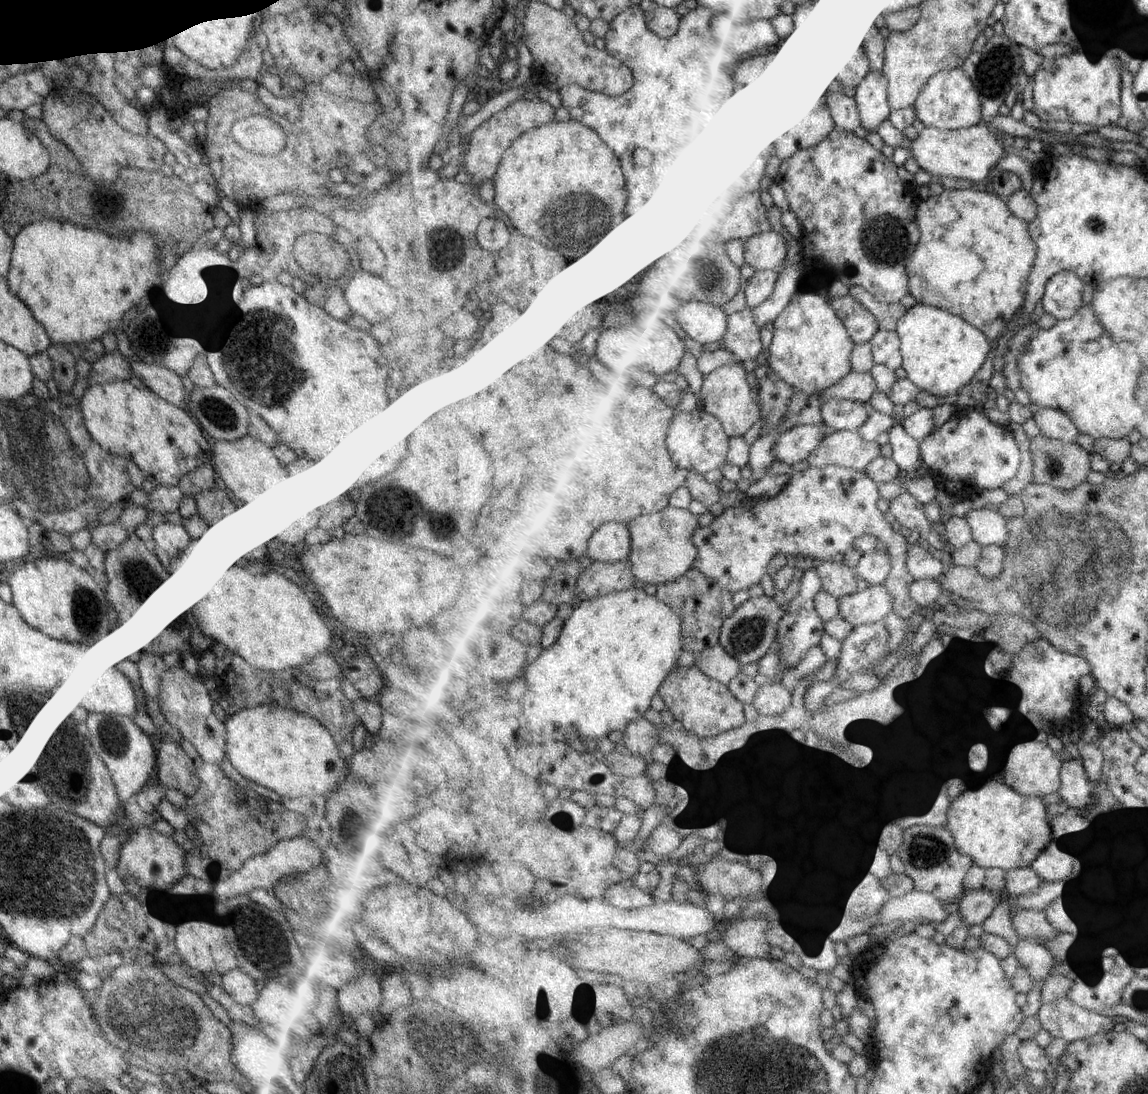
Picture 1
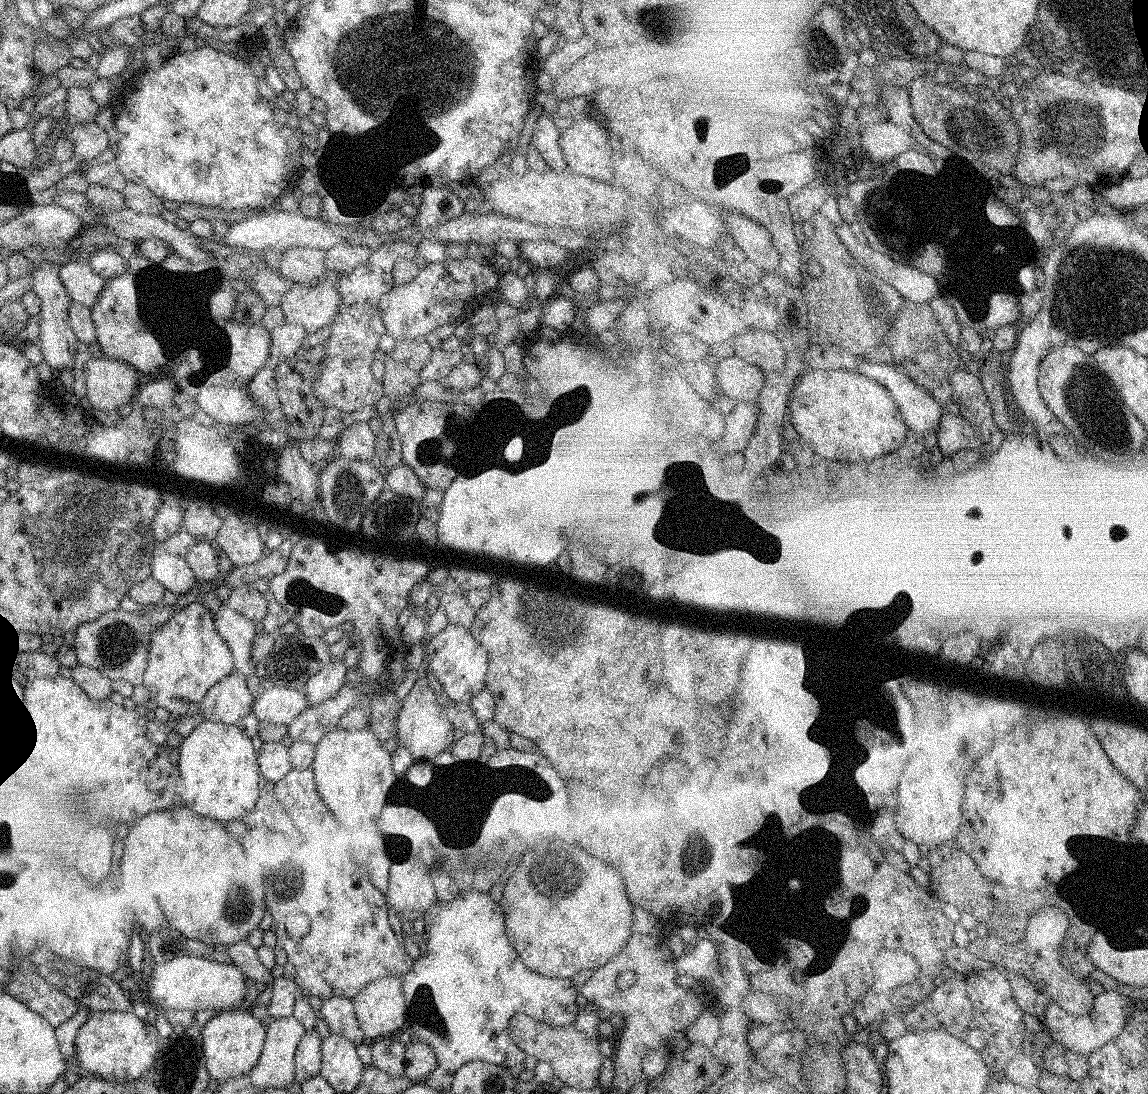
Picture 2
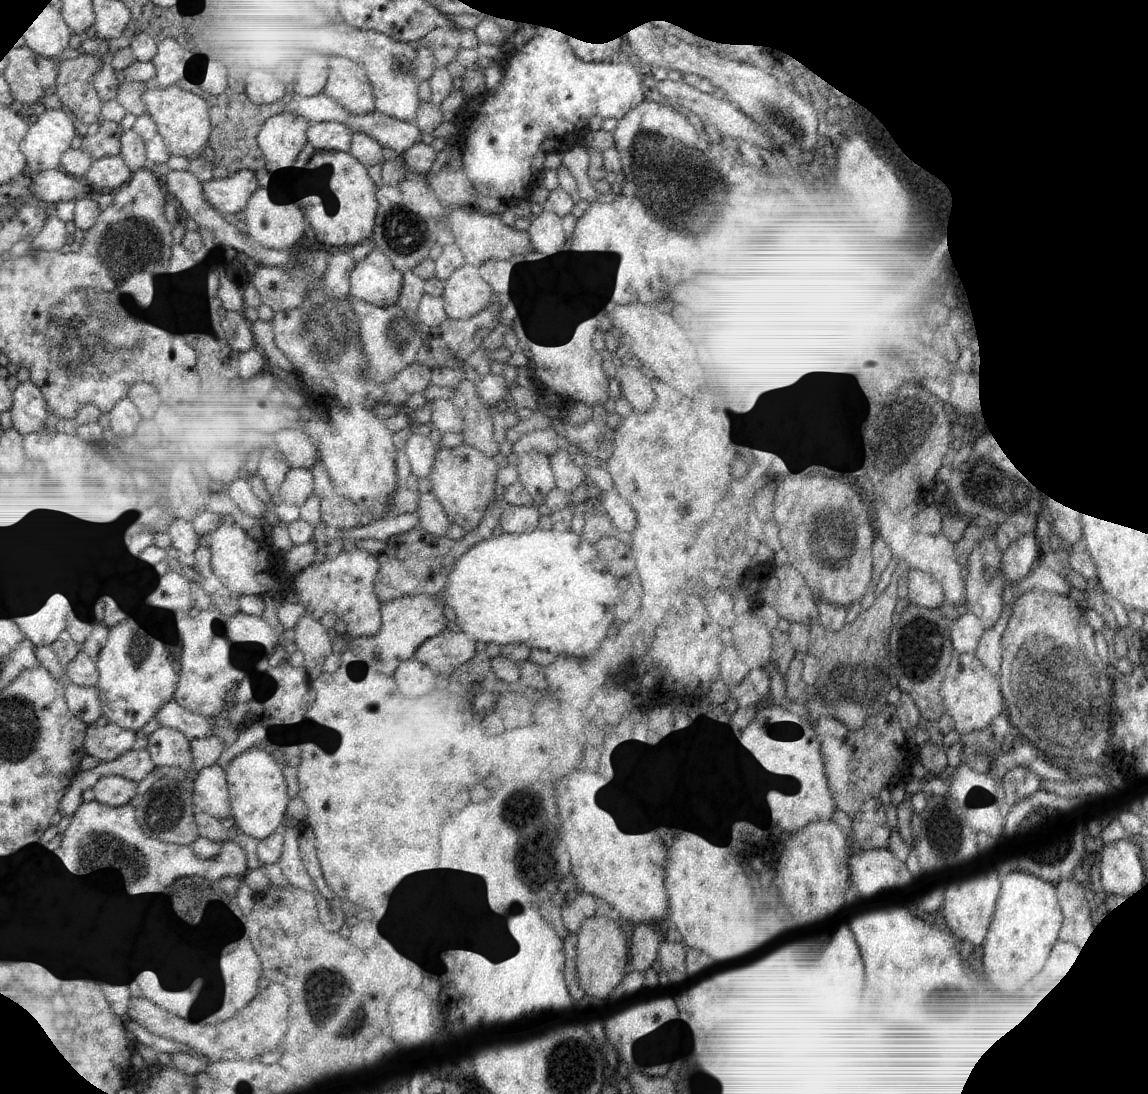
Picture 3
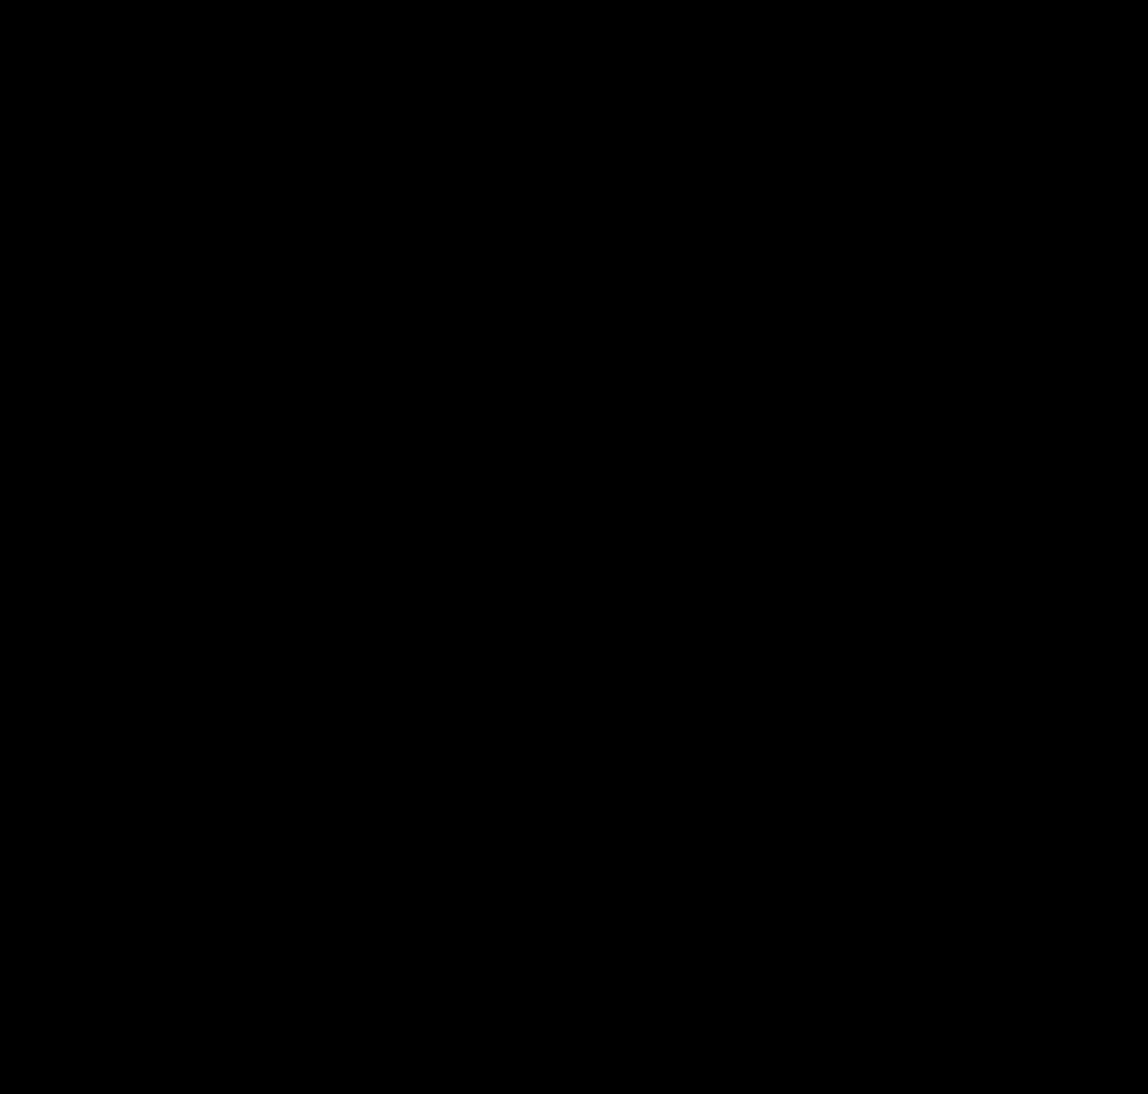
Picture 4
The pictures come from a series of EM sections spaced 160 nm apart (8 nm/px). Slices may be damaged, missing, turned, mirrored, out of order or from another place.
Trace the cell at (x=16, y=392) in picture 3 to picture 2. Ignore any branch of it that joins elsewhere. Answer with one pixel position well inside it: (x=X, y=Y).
(x=117, y=642)

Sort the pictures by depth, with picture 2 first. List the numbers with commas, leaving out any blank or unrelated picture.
2, 1, 3

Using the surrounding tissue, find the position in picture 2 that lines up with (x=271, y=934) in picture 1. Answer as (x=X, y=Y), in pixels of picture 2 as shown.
(x=867, y=221)

